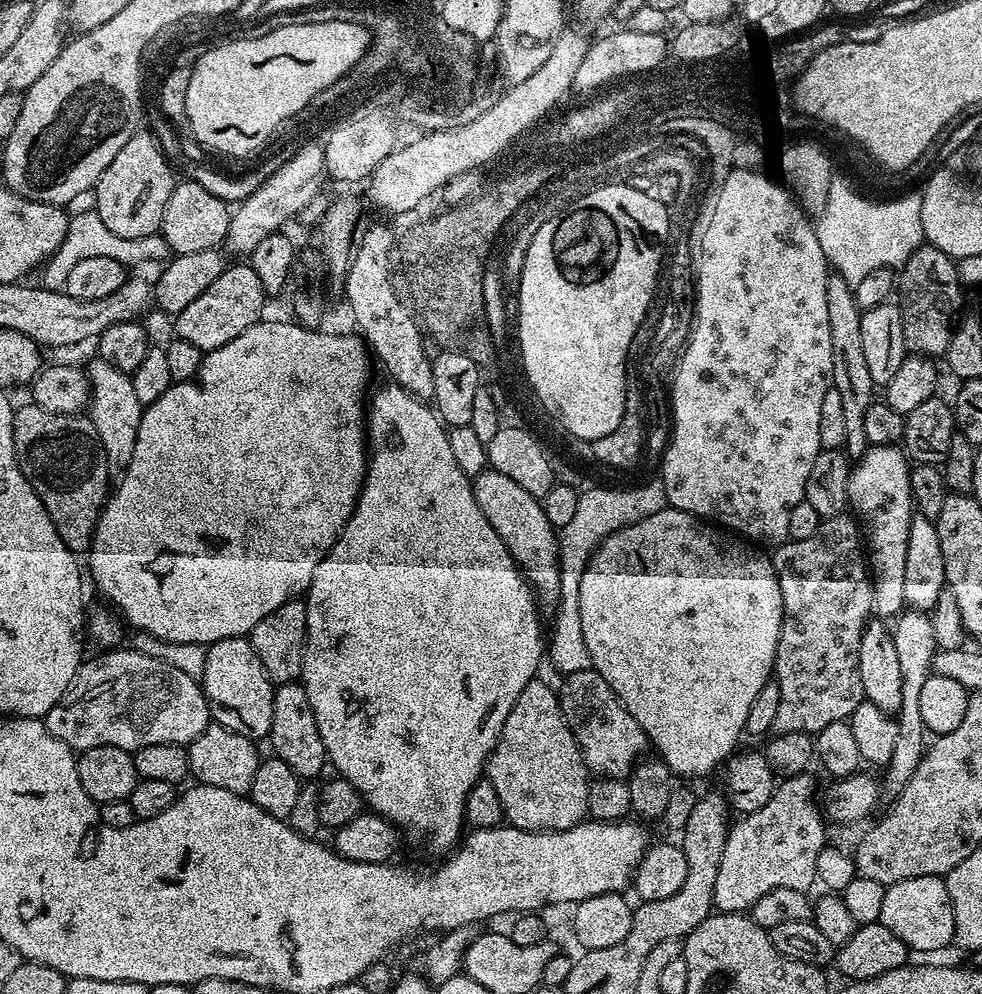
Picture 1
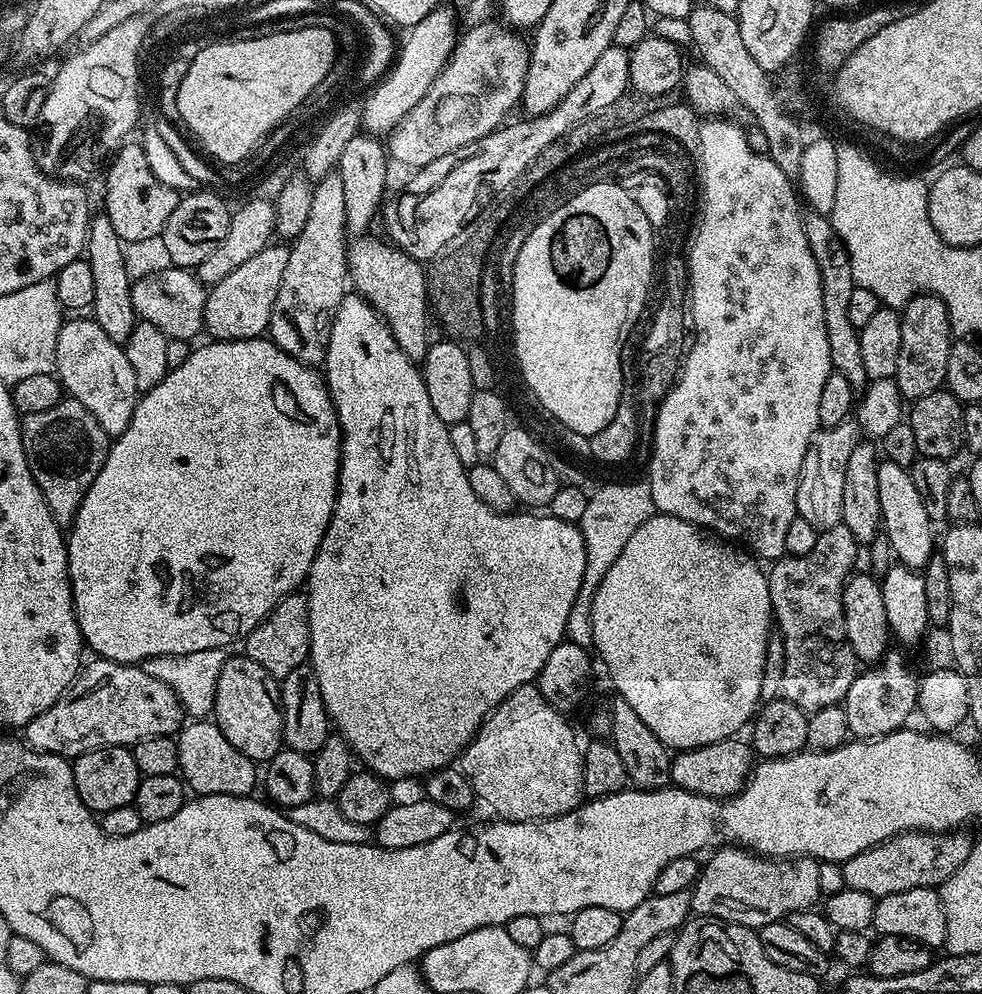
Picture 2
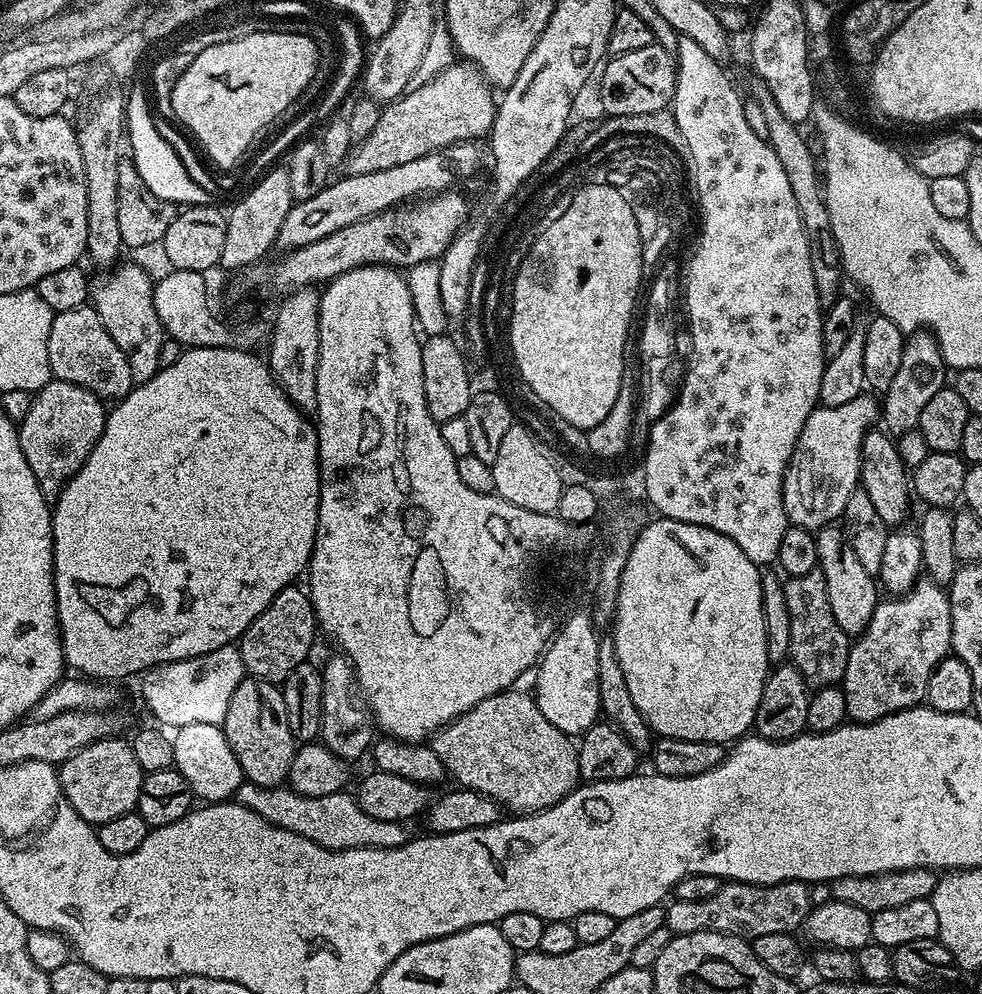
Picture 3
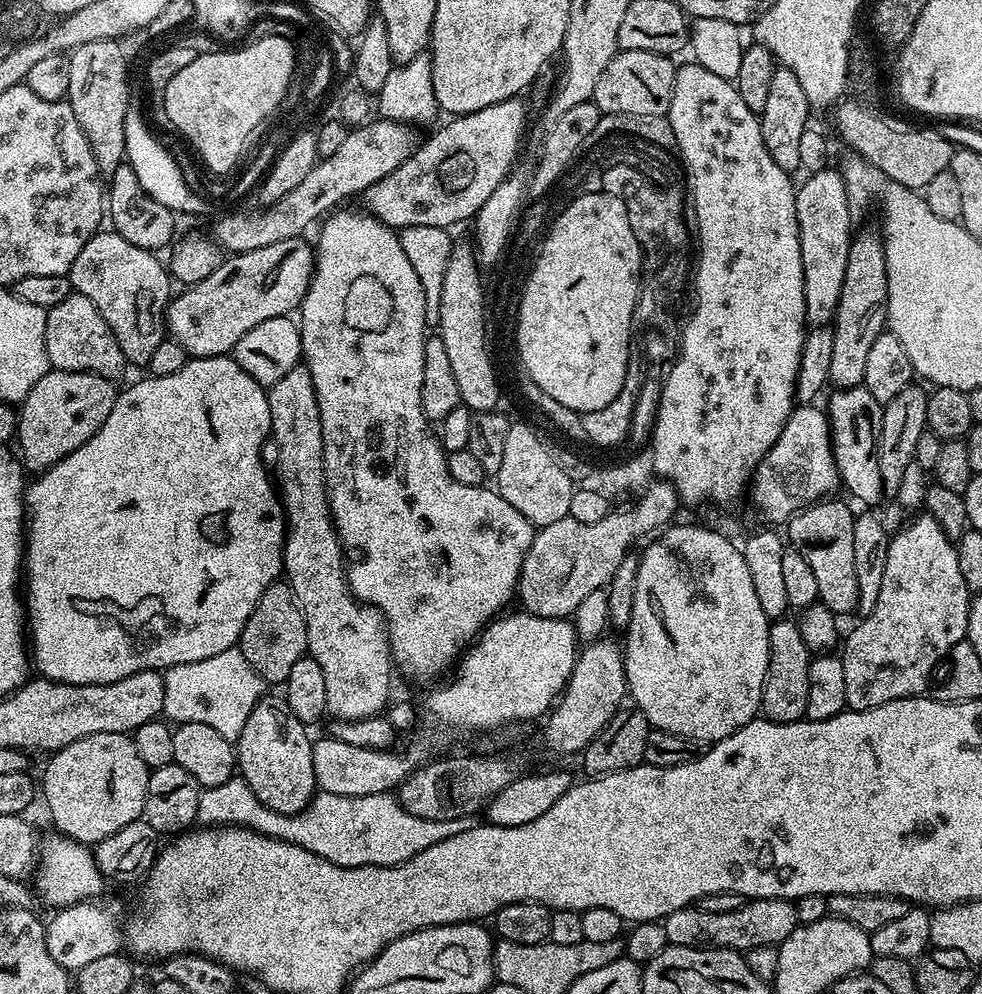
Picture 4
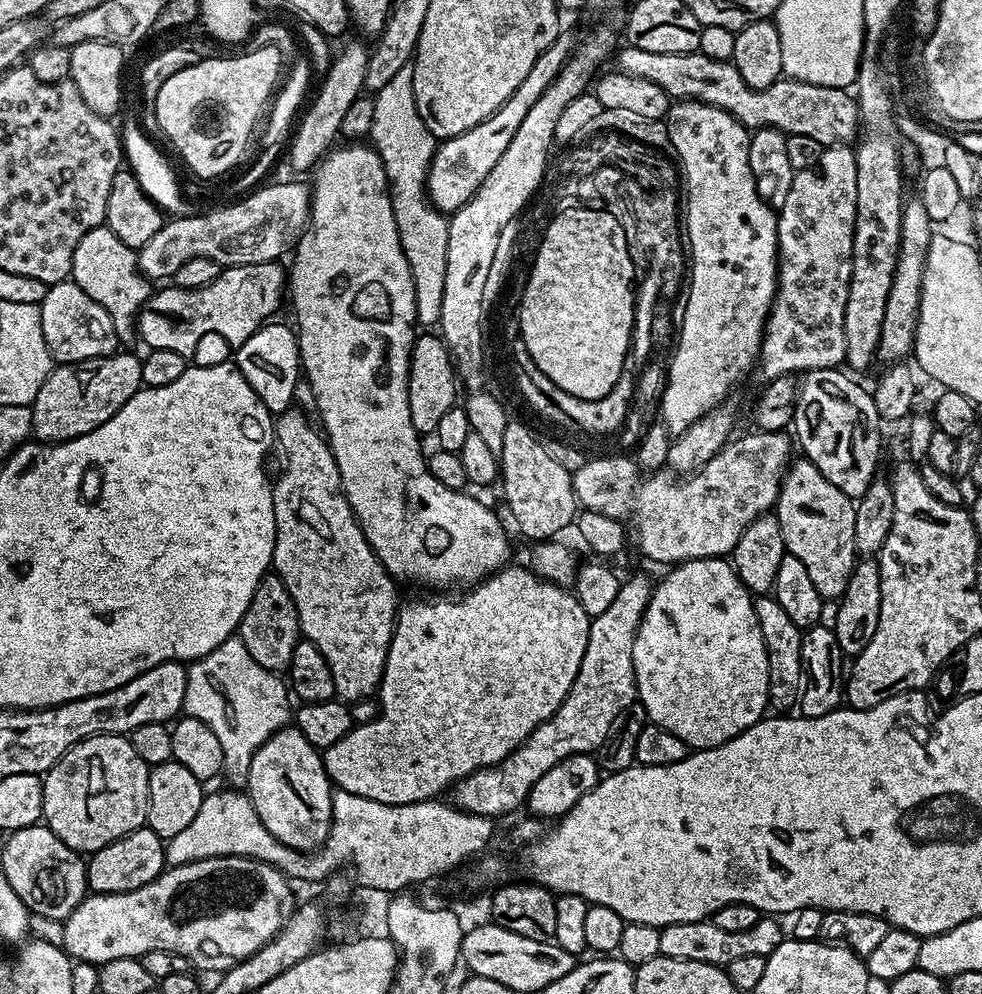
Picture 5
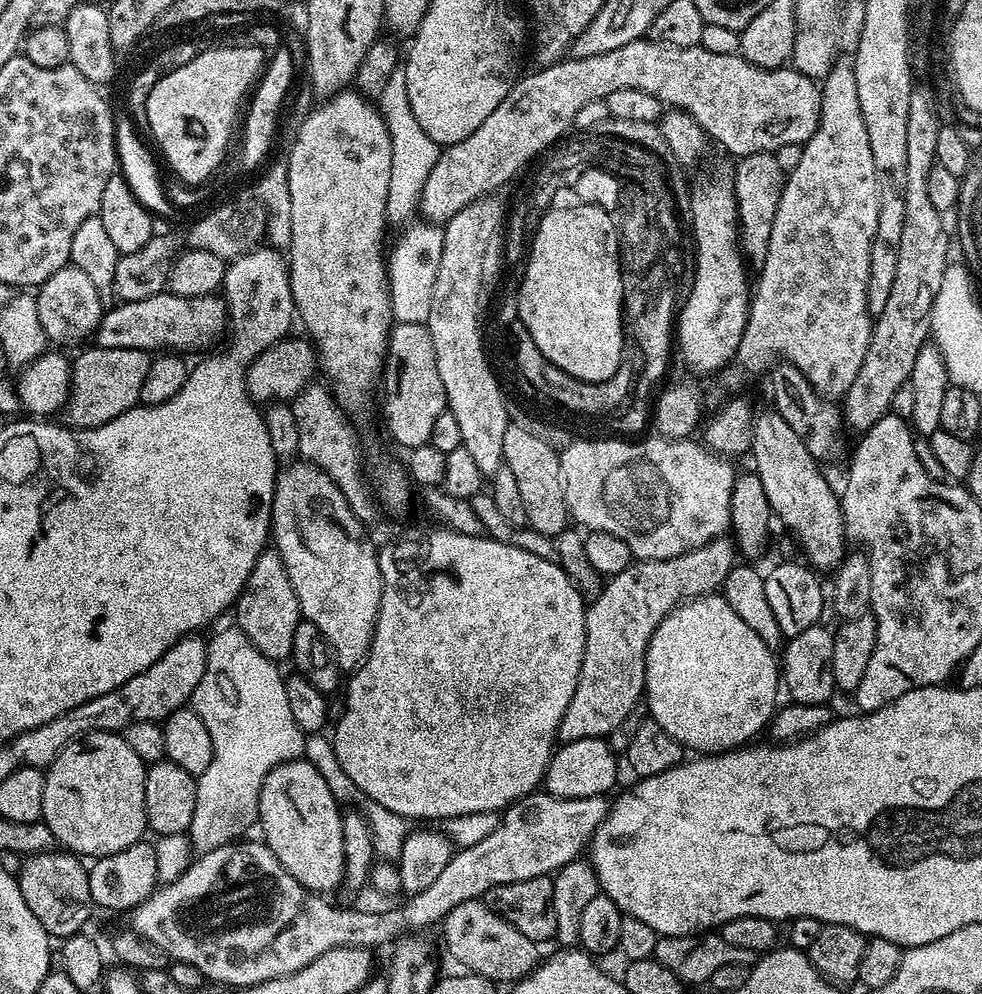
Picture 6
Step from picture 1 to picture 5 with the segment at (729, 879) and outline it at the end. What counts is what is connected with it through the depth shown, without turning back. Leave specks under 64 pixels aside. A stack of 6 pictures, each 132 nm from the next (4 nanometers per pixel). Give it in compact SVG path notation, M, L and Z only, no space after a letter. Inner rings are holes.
M768 914L761 915L760 920L750 926L750 930L718 930L711 919L668 924L660 929L660 955L721 966L726 966L734 962L734 958L742 958L745 954L758 954L766 958L774 950L778 950L778 946L786 939L785 925L780 925L776 920L779 919Z

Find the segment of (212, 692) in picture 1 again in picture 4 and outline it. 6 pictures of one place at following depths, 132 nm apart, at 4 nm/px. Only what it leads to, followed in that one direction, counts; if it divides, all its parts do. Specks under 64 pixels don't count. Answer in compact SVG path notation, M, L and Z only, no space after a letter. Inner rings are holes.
M265 694L260 697L260 701L250 710L250 716L246 718L246 724L242 726L242 734L235 740L236 749L236 767L239 775L254 790L254 794L270 810L278 814L294 814L301 812L303 808L308 807L318 789L316 779L314 778L314 758L312 757L313 737L308 737L309 729L284 703L279 695L271 696Z

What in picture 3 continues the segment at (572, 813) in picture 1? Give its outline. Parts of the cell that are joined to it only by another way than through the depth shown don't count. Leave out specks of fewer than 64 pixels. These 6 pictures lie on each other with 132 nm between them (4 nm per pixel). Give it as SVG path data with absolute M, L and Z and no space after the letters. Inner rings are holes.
M509 690L499 692L490 698L486 698L482 702L478 702L478 706L474 706L466 714L462 714L456 720L451 720L449 724L439 728L433 732L430 737L430 747L434 750L434 754L438 754L438 758L442 758L442 766L445 773L449 777L456 779L455 783L461 788L473 788L475 792L486 794L492 800L500 805L501 809L510 811L512 814L531 814L533 812L541 812L544 808L554 806L558 802L562 802L562 798L570 795L575 788L581 783L580 771L578 770L578 758L576 757L577 745L574 743L573 737L567 736L562 730L558 730L558 726L548 721L542 714L542 710L538 710L535 695L524 692L516 692L517 690Z

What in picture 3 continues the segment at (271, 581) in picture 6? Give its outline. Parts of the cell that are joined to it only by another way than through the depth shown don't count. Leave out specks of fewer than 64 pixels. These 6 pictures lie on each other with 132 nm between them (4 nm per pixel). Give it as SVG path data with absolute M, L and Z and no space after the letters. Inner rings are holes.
M293 586L282 591L250 622L250 626L241 634L238 647L247 675L257 676L277 686L283 685L285 678L294 670L294 666L305 663L312 652L312 643L318 637L316 611L312 597L303 587Z

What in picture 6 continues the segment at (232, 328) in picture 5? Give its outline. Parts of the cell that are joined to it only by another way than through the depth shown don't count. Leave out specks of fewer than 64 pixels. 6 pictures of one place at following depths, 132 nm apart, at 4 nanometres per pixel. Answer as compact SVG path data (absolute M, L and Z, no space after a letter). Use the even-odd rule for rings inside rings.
M170 291L159 292L142 302L116 302L113 308L103 313L100 325L94 333L98 348L121 348L142 350L149 354L157 350L184 350L200 348L208 344L212 336L225 335L228 323L228 305L219 295L182 298Z

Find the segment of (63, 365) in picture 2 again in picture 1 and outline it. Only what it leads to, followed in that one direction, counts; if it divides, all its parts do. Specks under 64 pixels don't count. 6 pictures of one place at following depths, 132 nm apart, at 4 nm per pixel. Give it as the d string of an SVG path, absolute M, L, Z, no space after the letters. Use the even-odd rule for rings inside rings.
M99 358L87 365L88 383L92 386L90 397L90 419L98 438L102 442L102 450L106 454L109 473L123 473L130 462L130 454L134 454L134 441L138 438L138 422L142 418L145 405L138 402L134 395L131 375L122 370L114 370L110 362Z

